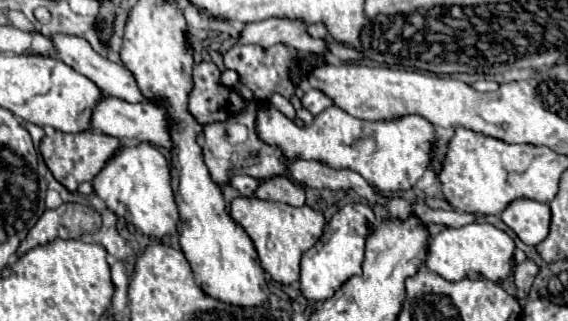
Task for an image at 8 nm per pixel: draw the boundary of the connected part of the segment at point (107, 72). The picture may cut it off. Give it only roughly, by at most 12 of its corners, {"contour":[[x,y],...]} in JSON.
{"contour":[[51,36],[49,56],[87,76],[109,96],[145,102],[123,64],[85,38]]}

